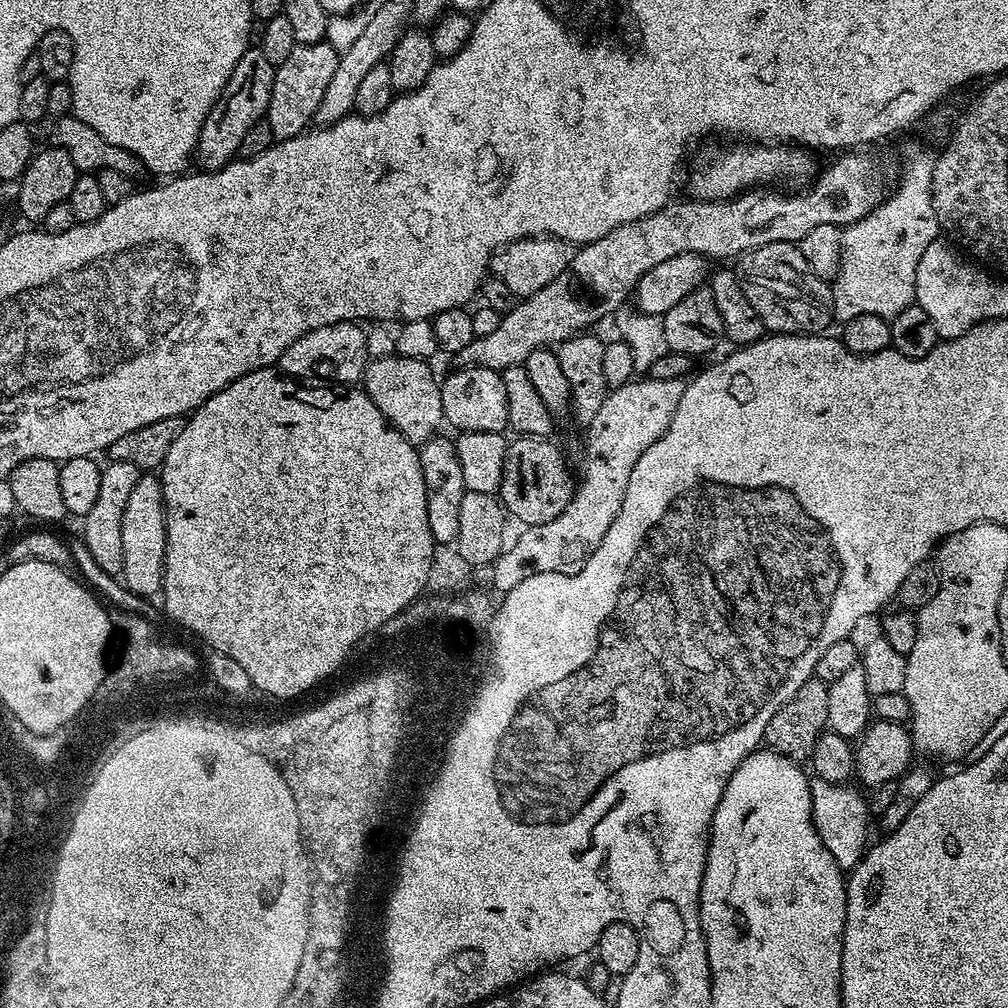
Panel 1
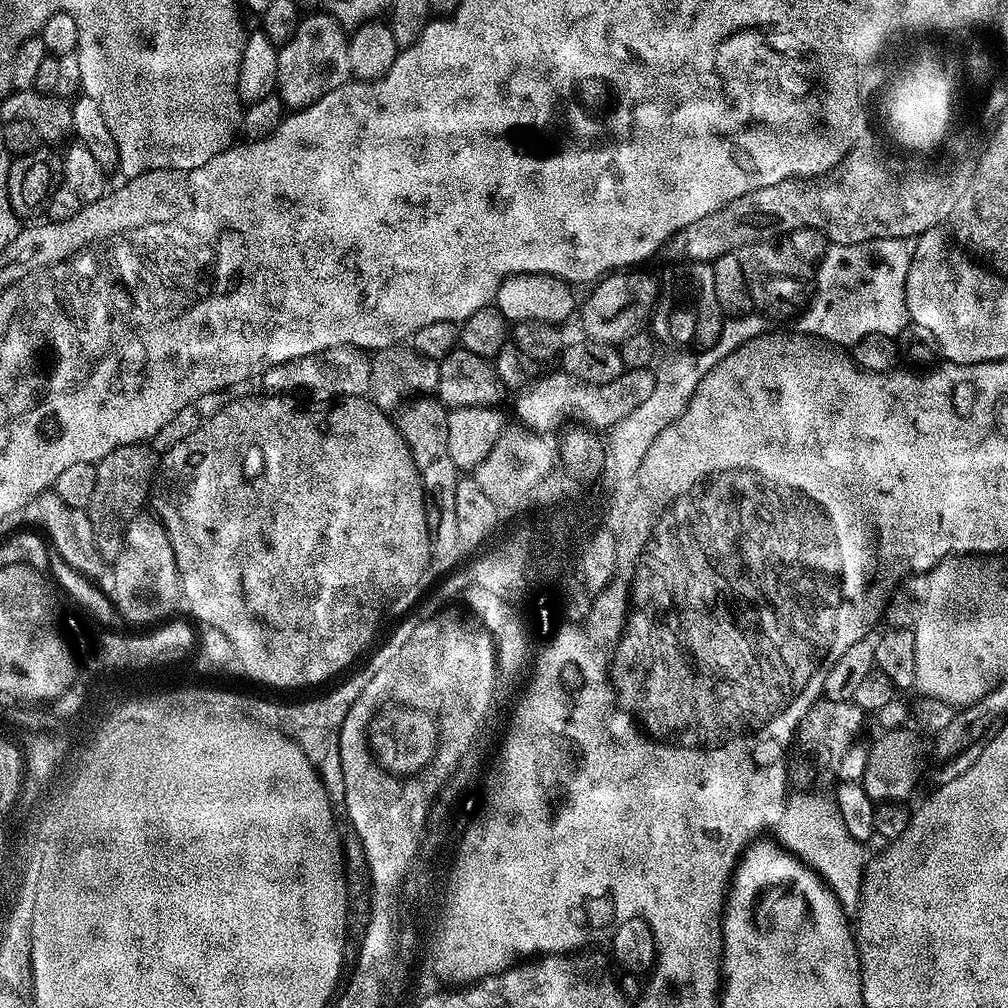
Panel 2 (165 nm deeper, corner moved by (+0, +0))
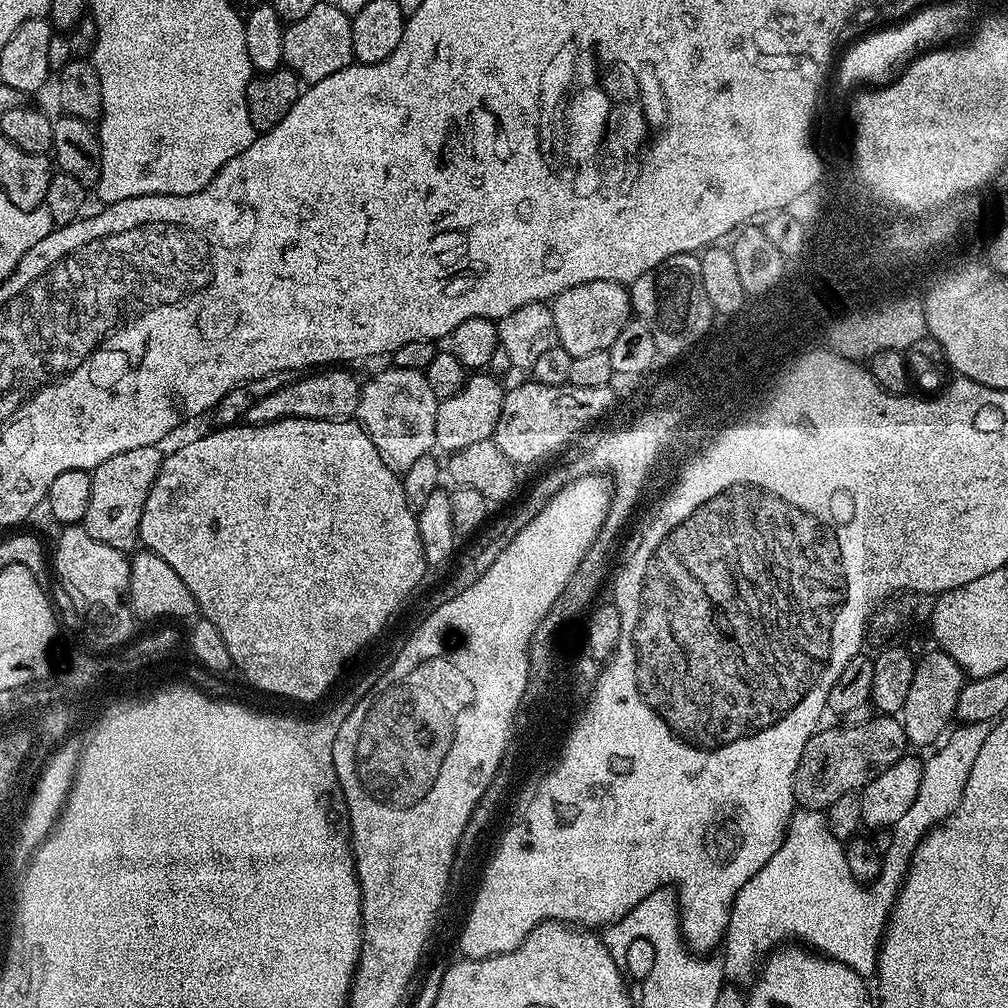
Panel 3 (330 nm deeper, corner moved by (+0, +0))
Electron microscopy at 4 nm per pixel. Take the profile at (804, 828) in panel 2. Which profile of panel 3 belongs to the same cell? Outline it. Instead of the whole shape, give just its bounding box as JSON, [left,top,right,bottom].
[722,723,989,981]

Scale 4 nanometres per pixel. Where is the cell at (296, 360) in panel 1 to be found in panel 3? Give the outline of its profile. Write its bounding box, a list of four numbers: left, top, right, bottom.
[246,370,361,424]

